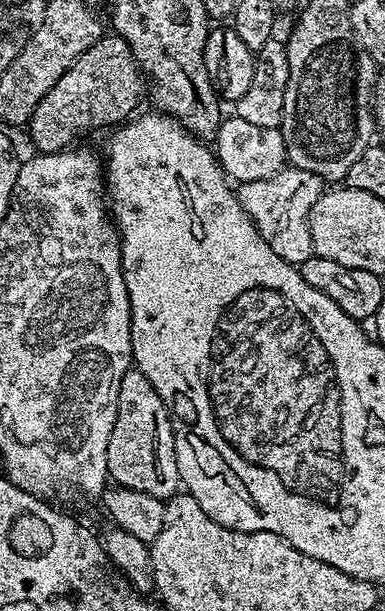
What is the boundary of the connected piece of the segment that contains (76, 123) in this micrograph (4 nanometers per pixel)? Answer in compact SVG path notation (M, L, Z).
M104 34L80 54L60 76L60 82L40 98L36 110L30 115L30 140L39 153L65 152L81 132L108 124L116 126L128 120L137 111L135 108L145 90L144 73L131 47L120 35Z

